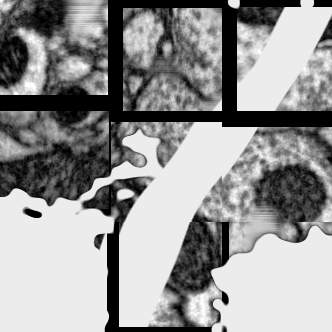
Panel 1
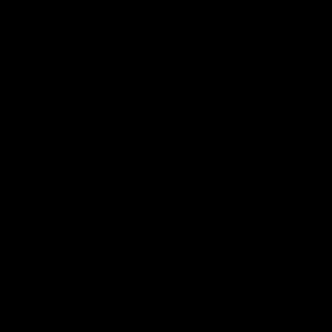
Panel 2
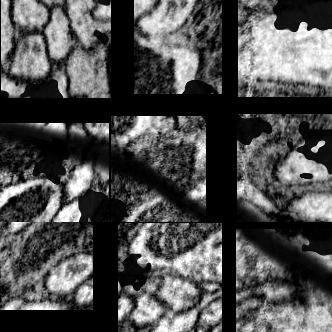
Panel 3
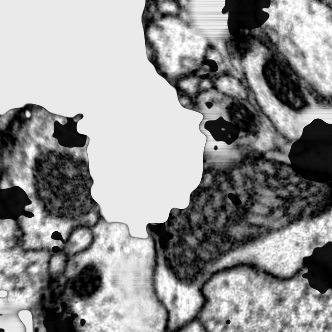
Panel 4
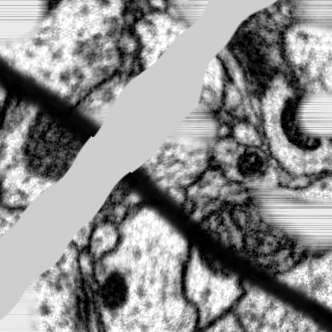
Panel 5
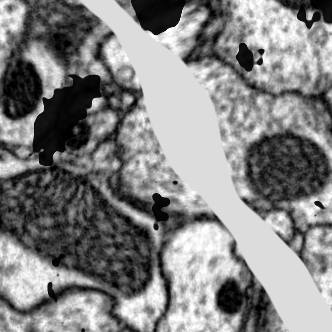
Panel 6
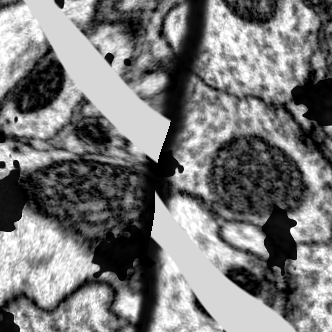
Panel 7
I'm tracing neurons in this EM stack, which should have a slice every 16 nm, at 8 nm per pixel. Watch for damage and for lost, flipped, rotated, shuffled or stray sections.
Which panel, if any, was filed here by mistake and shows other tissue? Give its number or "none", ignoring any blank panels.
3

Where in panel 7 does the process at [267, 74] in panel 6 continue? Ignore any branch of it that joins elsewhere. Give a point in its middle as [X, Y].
[247, 30]

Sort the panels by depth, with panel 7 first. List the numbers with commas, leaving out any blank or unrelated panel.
7, 6, 5, 4, 1

